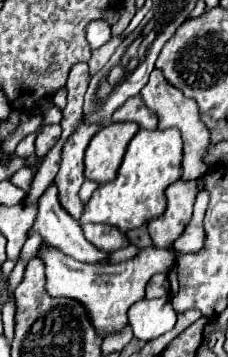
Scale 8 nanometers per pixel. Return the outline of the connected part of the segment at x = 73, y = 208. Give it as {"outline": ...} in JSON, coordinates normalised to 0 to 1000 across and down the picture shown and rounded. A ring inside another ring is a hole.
{"outline":[[[360,331],[342,359],[325,364],[325,375],[289,392],[289,403],[272,415],[272,454],[263,454],[263,476],[237,499],[237,510],[263,538],[263,571],[316,611],[351,611],[351,594],[368,583],[368,571],[342,549],[342,532],[368,510],[368,454],[360,454],[368,420],[439,359],[447,353],[368,342],[368,331]]]}

